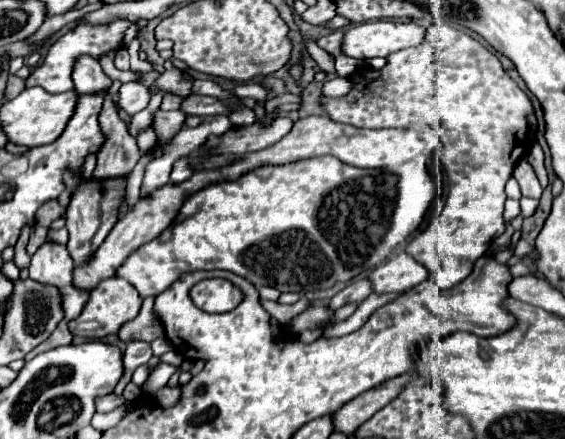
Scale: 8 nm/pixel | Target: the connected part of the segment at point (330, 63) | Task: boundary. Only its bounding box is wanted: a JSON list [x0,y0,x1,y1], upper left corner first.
[306,41,336,74]

